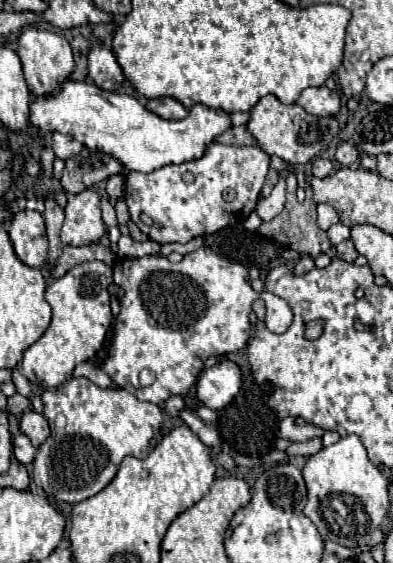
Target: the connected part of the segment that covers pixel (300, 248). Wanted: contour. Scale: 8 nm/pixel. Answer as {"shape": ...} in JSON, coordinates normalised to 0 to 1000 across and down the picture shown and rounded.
{"shape":[[[781,332],[781,350],[771,361],[756,361],[730,378],[715,378],[690,393],[664,396],[654,410],[720,439],[751,442],[756,449],[791,453],[796,460],[812,449],[832,449],[842,428],[832,414],[817,410],[807,400],[807,368],[791,350],[796,339]]]}

